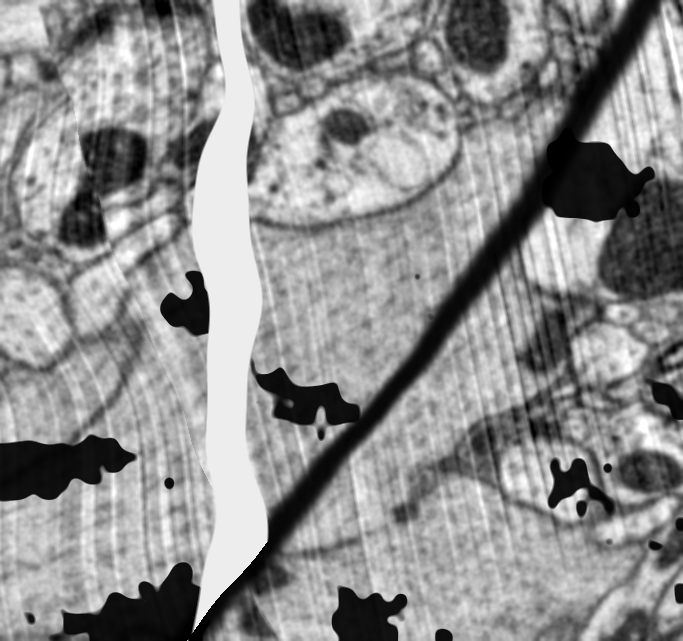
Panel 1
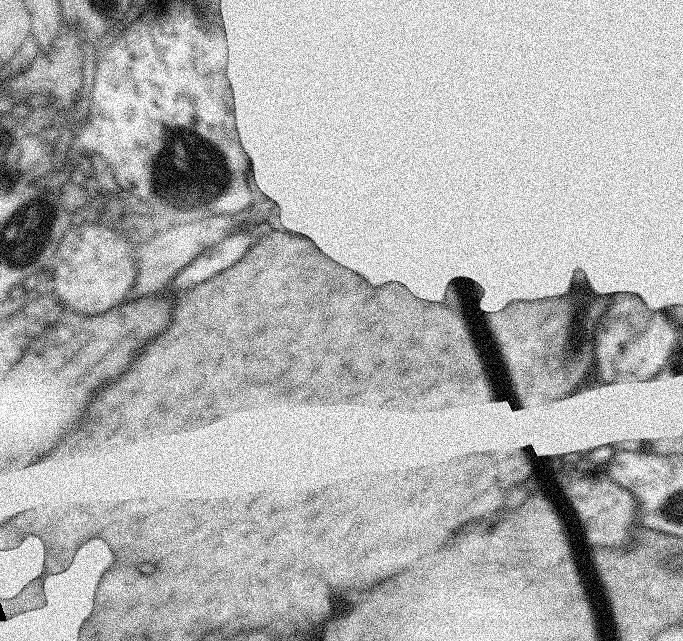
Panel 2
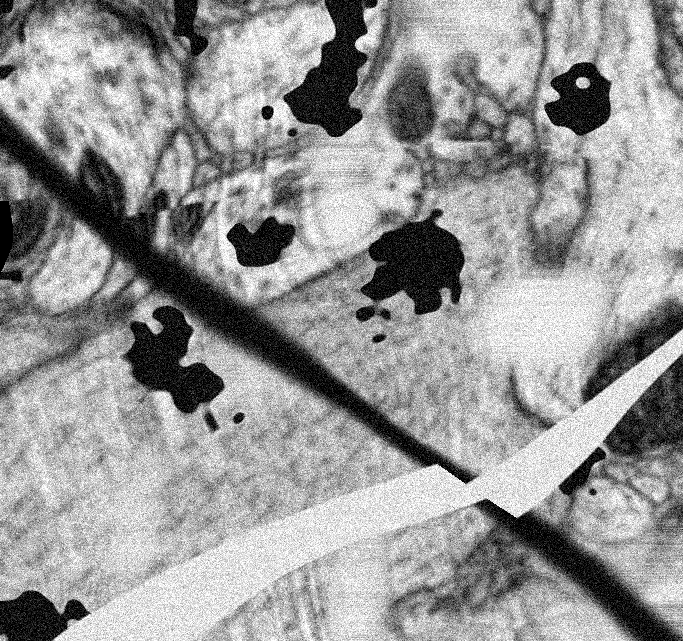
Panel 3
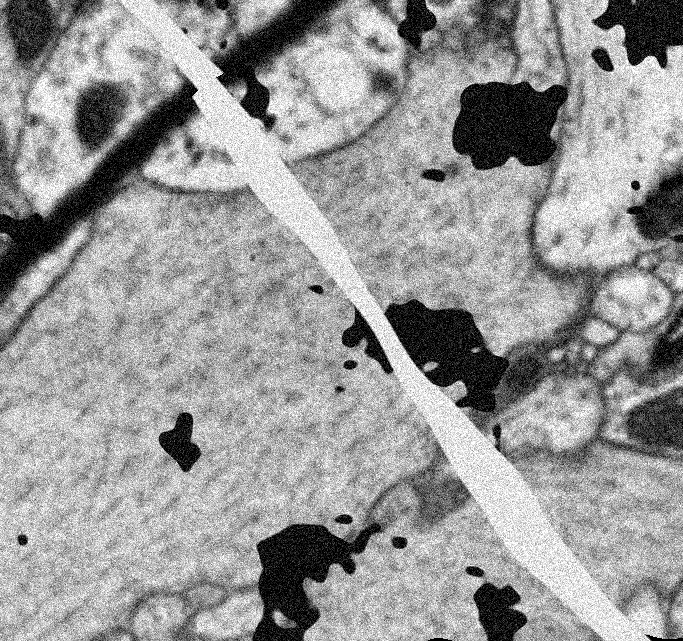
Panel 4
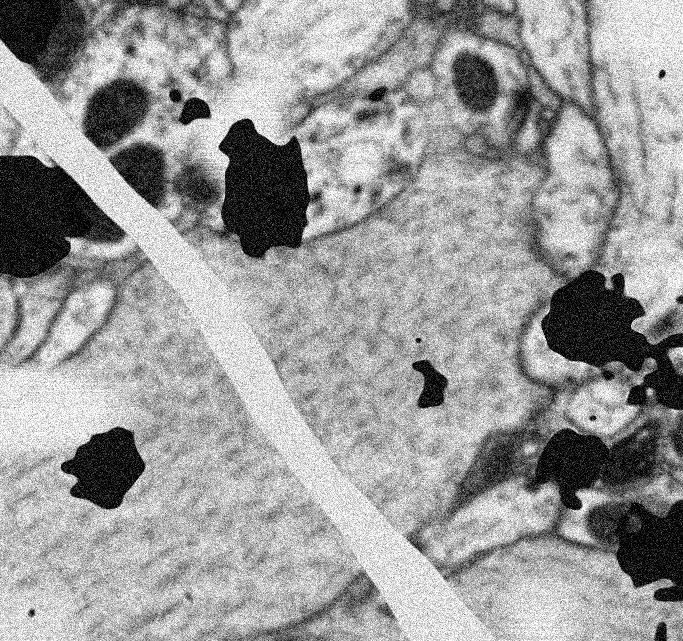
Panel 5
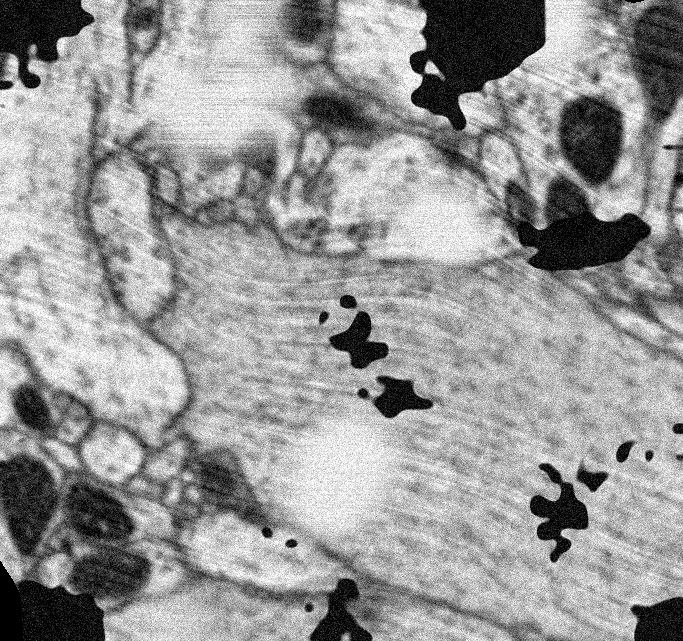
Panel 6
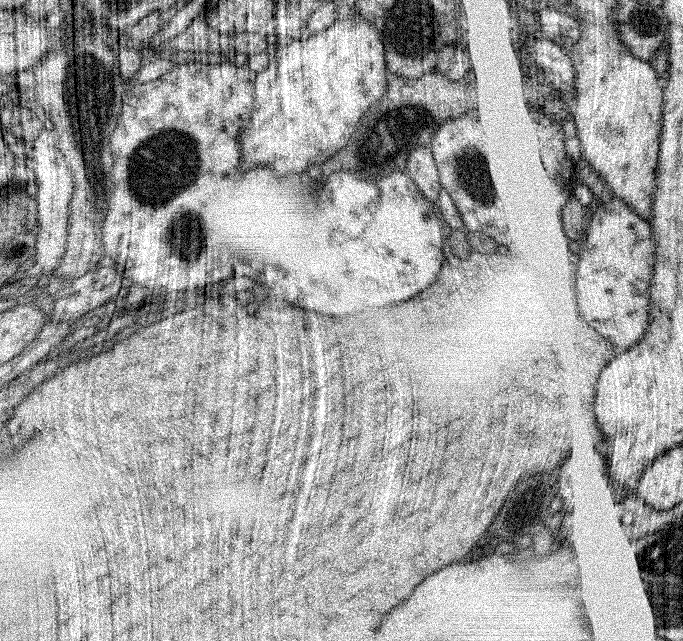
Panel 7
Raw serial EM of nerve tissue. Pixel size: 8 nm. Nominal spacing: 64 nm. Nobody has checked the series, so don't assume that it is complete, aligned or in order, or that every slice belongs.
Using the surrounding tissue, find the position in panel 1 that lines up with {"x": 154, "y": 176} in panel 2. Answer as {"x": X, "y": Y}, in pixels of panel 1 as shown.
{"x": 62, "y": 222}

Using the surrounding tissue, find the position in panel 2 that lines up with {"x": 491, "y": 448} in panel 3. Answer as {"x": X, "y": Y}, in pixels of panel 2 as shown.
{"x": 532, "y": 361}

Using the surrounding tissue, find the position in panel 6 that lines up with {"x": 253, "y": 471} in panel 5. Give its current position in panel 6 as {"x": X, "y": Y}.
{"x": 445, "y": 441}

